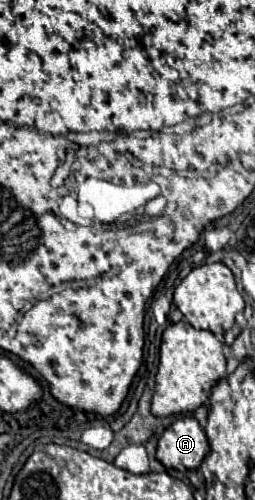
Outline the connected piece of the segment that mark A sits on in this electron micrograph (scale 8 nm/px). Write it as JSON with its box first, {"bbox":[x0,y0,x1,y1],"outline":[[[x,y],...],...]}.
{"bbox":[158,415,210,469],"outline":[[[192,415],[176,419],[158,439],[158,461],[168,469],[198,469],[210,451],[204,429]]]}

